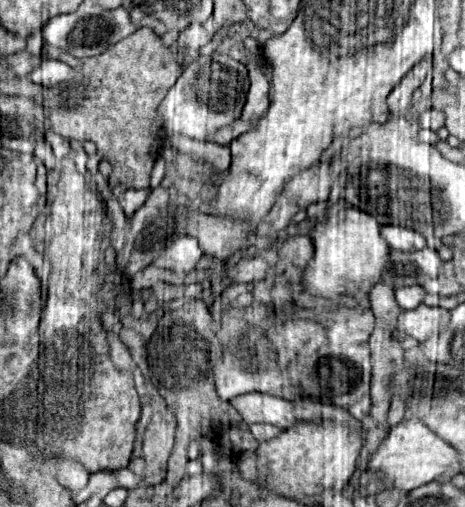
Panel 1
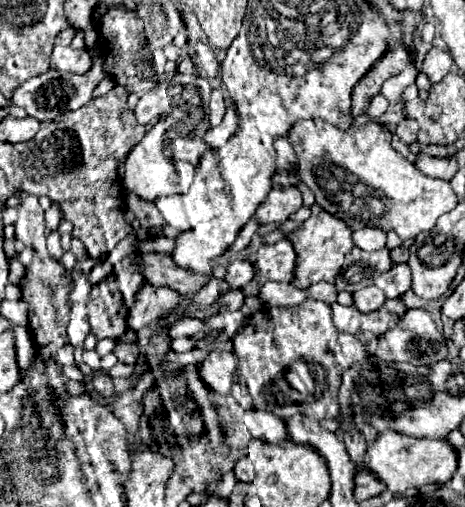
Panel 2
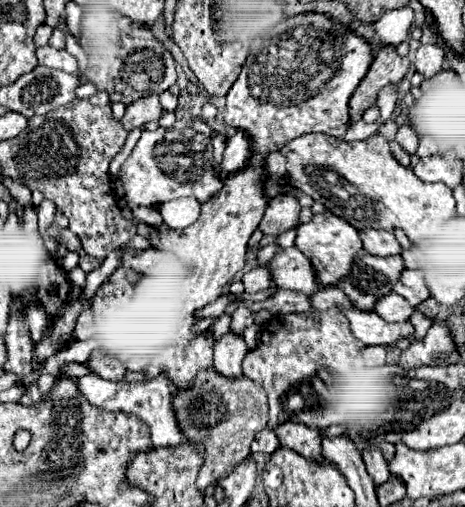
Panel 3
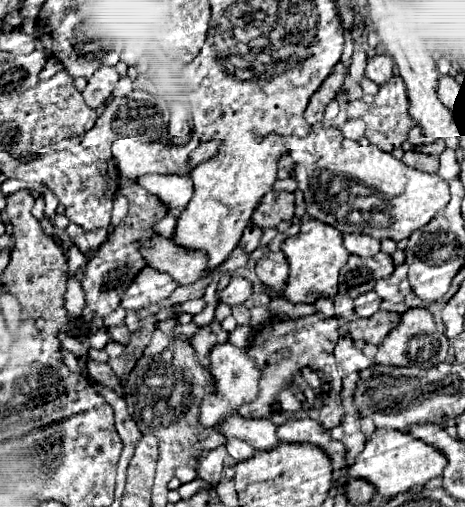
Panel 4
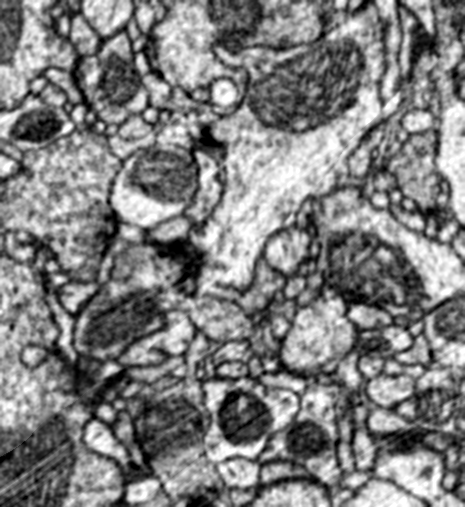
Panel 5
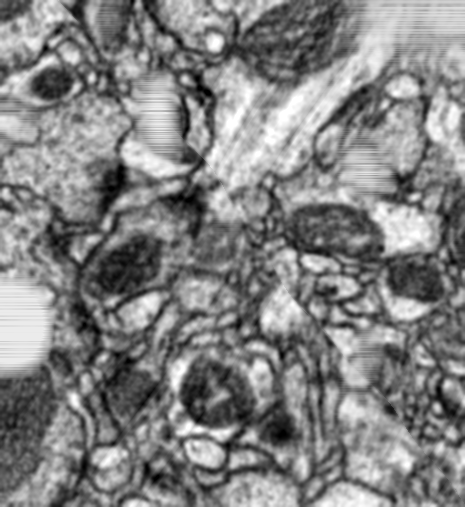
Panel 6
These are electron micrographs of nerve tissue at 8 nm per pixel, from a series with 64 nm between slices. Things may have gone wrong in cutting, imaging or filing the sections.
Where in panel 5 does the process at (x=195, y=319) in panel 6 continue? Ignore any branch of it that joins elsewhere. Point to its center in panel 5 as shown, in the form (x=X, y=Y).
(x=230, y=352)

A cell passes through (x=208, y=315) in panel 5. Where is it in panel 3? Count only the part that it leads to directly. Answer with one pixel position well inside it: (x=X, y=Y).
(x=152, y=262)

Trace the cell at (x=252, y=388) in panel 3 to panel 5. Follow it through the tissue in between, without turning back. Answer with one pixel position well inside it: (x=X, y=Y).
(x=174, y=427)

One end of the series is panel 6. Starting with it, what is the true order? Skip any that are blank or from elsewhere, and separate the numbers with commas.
6, 5, 1, 4, 2, 3

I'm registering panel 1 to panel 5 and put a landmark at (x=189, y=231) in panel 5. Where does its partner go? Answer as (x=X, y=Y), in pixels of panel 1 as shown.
(x=231, y=140)

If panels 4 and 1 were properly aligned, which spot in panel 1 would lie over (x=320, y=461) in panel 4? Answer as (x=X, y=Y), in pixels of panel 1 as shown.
(x=343, y=447)

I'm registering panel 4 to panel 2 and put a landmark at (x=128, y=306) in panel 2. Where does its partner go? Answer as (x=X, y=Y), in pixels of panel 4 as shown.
(x=119, y=285)

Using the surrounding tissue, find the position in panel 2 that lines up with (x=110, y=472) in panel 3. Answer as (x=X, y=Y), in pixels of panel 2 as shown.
(x=78, y=470)

